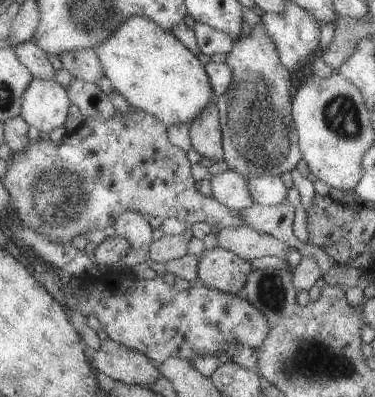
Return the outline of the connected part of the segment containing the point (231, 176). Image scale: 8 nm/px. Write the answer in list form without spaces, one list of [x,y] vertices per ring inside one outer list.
[[[228,169],[216,175],[209,174],[208,179],[212,191],[211,197],[226,208],[237,212],[253,203],[244,177],[238,173]]]

